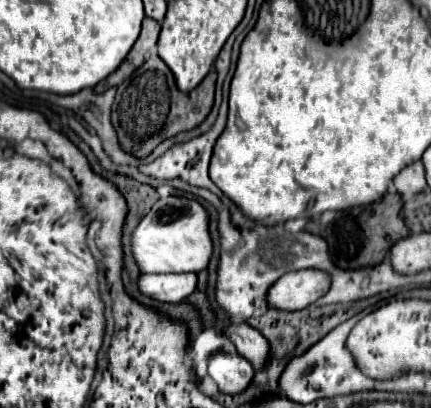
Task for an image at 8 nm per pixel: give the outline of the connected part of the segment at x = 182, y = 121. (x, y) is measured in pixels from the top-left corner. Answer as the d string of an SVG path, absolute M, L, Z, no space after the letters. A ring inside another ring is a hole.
M152 49L148 53L148 59L142 63L142 67L138 67L136 73L118 87L118 95L112 109L112 123L118 131L122 149L136 157L146 157L160 141L180 131L188 131L196 127L200 121L204 121L204 117L212 109L214 87L216 87L216 71L212 69L194 91L190 93L180 91L176 87L172 71ZM144 85L146 85L146 93L144 93Z

